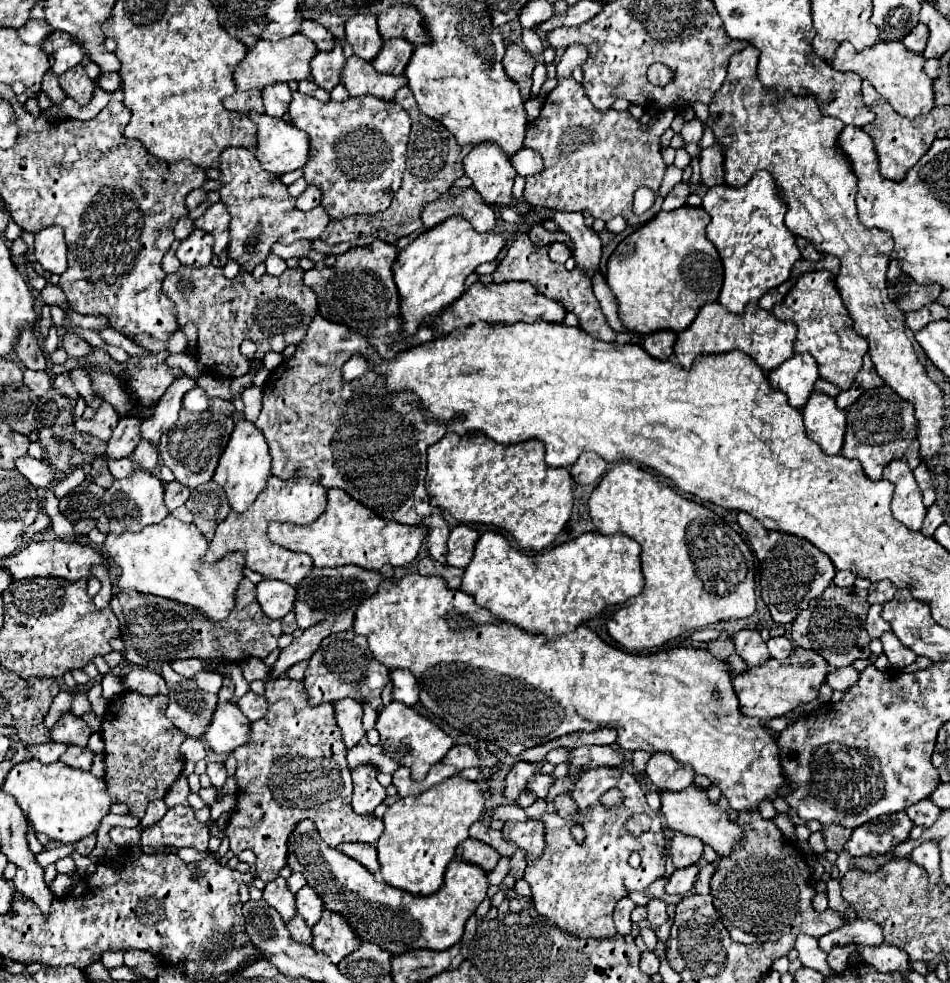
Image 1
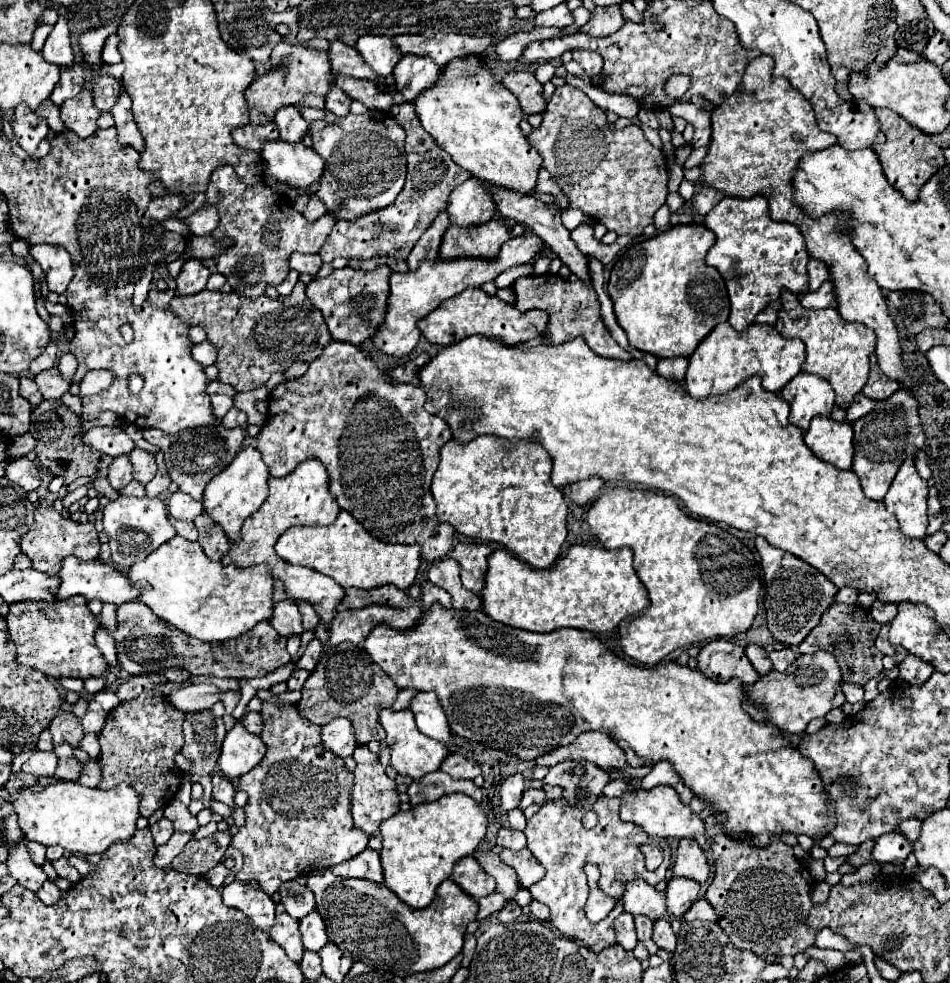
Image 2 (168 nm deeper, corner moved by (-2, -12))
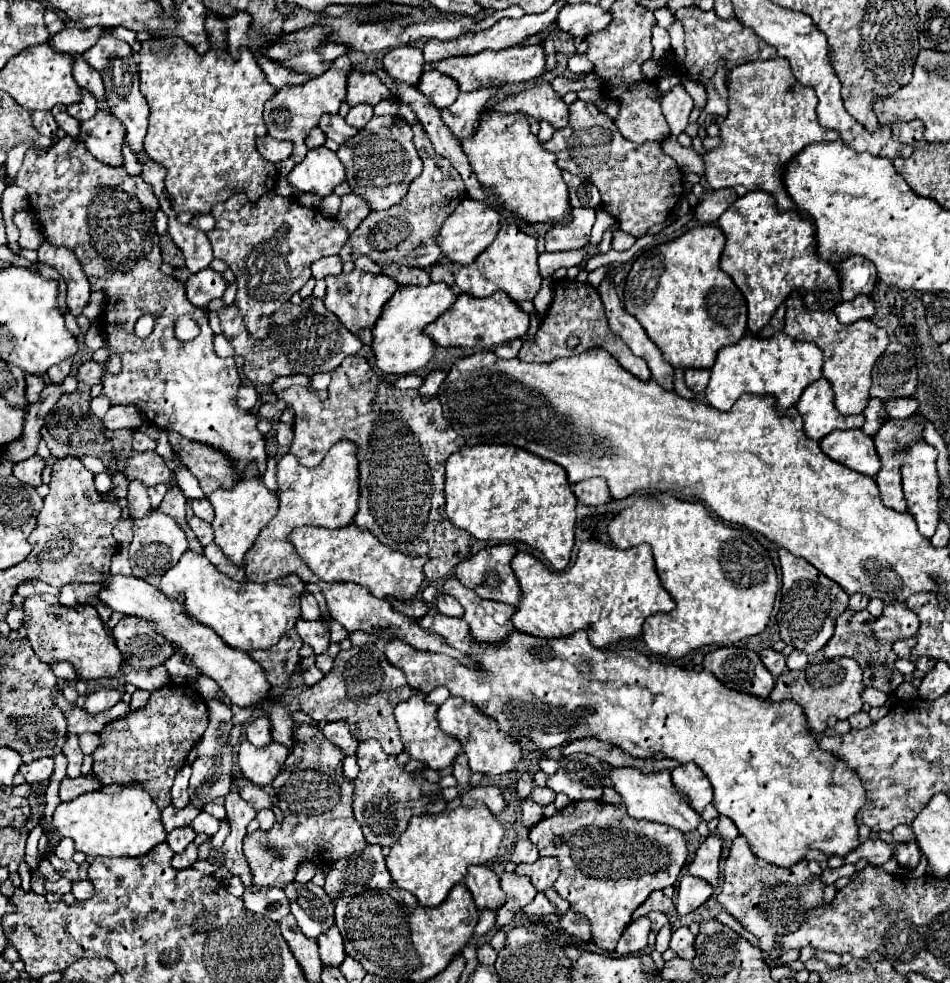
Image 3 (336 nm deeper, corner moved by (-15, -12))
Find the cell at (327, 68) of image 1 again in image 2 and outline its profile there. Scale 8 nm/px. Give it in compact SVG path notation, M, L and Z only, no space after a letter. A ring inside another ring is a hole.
M335 84L331 86L329 94L327 94L327 106L325 110L333 112L335 116L347 116L349 114L349 104L351 104L351 98L347 98Z

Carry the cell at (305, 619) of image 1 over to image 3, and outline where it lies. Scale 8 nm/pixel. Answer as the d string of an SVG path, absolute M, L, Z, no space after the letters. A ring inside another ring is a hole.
M302 594L300 604L302 604L302 618L304 620L324 620L320 606L312 594Z

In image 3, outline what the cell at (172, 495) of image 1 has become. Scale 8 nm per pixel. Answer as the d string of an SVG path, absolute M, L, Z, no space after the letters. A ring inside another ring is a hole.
M202 498L202 500L192 500L192 502L190 502L190 508L192 508L194 516L198 516L198 518L202 518L202 520L206 520L206 522L212 522L214 510L212 510L212 504L210 504L206 498Z

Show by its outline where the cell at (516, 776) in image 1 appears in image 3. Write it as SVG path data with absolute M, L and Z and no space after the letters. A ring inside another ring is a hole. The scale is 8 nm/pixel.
M524 772L524 774L516 780L516 792L518 792L518 798L520 798L520 800L528 798L530 792L532 792L532 788L534 788L534 778L532 778L528 772Z

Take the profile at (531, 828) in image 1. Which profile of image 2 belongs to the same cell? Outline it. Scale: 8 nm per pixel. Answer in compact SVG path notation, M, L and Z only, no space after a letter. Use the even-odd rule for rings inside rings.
M523 848L523 850L519 850L519 852L503 850L503 852L501 852L501 860L503 860L507 866L511 866L511 868L517 870L517 874L519 874L519 884L521 884L523 888L533 886L533 884L539 882L539 880L543 878L543 874L545 874L543 866L537 862L537 858L535 858L527 848Z

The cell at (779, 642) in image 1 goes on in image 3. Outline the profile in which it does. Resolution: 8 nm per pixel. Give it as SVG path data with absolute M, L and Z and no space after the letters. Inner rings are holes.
M794 650L790 656L788 656L788 670L802 670L806 664L808 664L808 658L804 652L800 650Z

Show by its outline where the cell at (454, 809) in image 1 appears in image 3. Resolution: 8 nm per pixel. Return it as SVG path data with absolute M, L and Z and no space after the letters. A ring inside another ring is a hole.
M482 802L472 808L458 806L440 814L422 814L410 818L406 832L386 856L386 866L398 888L412 892L422 906L434 908L446 900L452 886L464 882L468 866L486 864L498 854L502 836L502 824Z

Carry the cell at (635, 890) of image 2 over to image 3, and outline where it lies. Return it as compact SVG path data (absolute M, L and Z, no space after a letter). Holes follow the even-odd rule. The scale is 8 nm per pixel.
M654 890L654 892L646 898L646 902L636 910L636 914L632 914L632 918L646 916L646 914L652 912L652 910L658 910L658 912L666 912L666 914L668 914L668 912L672 912L672 908L674 908L672 898L666 898L662 890Z

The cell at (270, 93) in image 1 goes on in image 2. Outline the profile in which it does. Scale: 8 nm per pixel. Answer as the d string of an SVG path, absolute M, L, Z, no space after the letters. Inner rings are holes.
M297 108L279 110L279 114L275 116L275 124L279 126L281 138L285 142L301 142L309 130L307 122L303 120L303 116L299 114Z

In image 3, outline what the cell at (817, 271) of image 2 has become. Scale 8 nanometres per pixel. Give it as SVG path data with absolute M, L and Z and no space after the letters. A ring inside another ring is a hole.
M848 258L838 264L842 300L852 300L858 294L872 294L876 286L876 268L866 258Z

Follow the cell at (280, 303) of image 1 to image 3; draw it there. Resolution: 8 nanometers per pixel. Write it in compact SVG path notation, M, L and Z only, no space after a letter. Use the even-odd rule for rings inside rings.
M316 296L304 298L300 306L286 306L284 310L272 314L272 330L268 332L268 338L262 340L256 340L248 334L240 308L236 304L224 304L222 300L216 300L208 304L208 310L218 312L222 334L234 346L236 354L244 358L242 374L254 386L270 384L276 376L314 376L318 372L330 372L346 356L352 356L362 348L362 342L354 338L354 334L350 334L350 330L346 330L342 322Z

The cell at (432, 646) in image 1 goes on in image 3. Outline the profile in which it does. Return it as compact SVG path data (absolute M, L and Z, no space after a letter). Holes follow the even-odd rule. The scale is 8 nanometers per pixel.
M514 630L500 644L474 642L470 658L478 662L478 668L444 658L442 670L442 658L426 650L416 650L400 640L388 642L384 654L392 666L406 674L412 690L428 694L438 686L446 686L452 696L464 698L484 716L494 718L500 732L506 732L514 740L528 738L542 752L576 738L596 736L638 758L666 756L680 764L698 764L714 788L718 814L728 816L748 840L750 850L770 864L788 868L802 860L810 848L844 856L858 846L858 826L854 818L864 806L864 786L844 762L838 762L834 754L818 748L818 742L806 726L804 710L792 700L770 702L754 698L754 694L740 694L716 682L708 672L684 670L674 664L650 660L636 650L594 648L584 630L566 638L546 640Z

